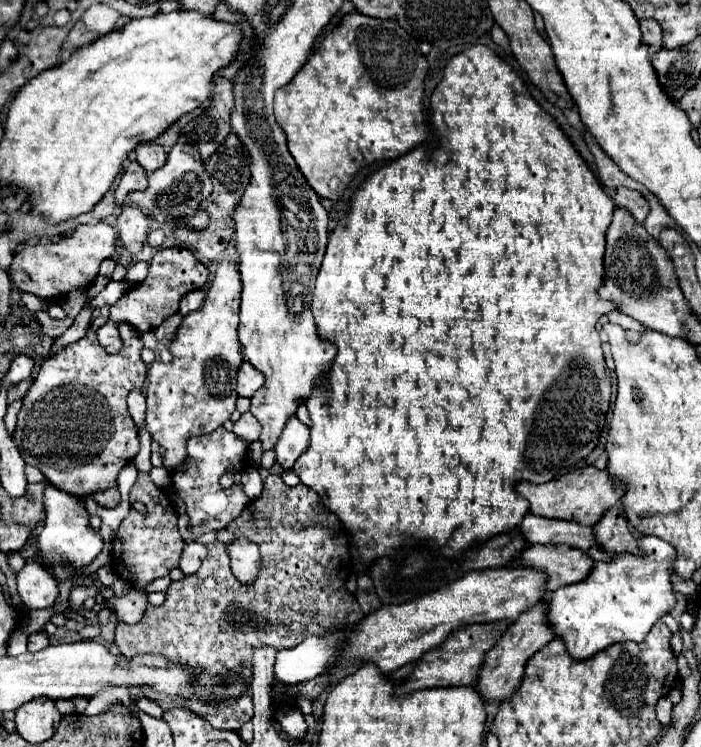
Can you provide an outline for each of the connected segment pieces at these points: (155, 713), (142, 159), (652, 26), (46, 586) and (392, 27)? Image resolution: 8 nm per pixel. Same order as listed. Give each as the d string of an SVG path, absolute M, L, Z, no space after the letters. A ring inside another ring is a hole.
M140 692L139 694L141 694L141 697L137 701L137 706L149 716L161 718L164 710L158 704L158 702L145 697L145 695L142 692Z
M147 142L147 144L137 146L135 156L137 156L137 162L139 162L147 172L153 172L153 170L161 168L161 166L165 164L165 158L167 158L163 146L159 146L159 144L155 144L155 142Z
M639 20L639 22L645 42L651 46L651 52L657 52L661 48L661 26L657 24L657 20Z
M29 560L17 574L17 590L25 608L29 610L53 606L59 594L55 578L49 576L49 572L45 572L45 568L41 568L33 560Z
M361 12L345 14L313 50L295 78L275 92L275 118L285 130L287 146L309 186L321 198L341 198L351 176L375 160L391 160L429 140L423 120L423 80L427 60L419 44L395 20L379 20Z

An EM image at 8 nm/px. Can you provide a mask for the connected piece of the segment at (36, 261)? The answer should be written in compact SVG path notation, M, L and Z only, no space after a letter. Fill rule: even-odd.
M97 222L93 226L81 224L69 236L61 236L57 242L35 246L27 242L21 244L21 250L15 252L7 272L19 290L37 294L39 298L57 298L73 288L91 286L91 282L97 276L99 264L105 258L115 256L115 240L117 240L115 228L105 222Z

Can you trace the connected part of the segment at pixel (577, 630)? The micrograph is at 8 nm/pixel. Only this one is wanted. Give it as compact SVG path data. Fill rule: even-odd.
M651 536L637 538L637 544L645 556L625 552L615 554L609 562L595 562L585 580L549 596L549 624L565 640L573 658L589 658L615 642L643 642L651 626L675 608L677 598L671 582L675 548L661 540L659 546L651 546Z

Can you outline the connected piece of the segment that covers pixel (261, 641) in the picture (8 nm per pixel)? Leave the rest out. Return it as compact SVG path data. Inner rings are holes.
M267 476L267 480L263 482L265 484L265 490L263 494L257 498L257 500L251 500L245 510L241 512L241 516L237 520L233 520L233 524L229 524L227 528L223 528L221 532L217 532L217 540L215 544L209 546L209 552L207 552L207 558L203 560L201 568L193 574L193 576L185 576L183 580L179 582L171 582L169 584L169 590L167 590L167 600L163 606L155 608L155 606L147 606L147 612L143 616L143 620L139 624L117 624L117 630L115 630L115 644L121 648L121 652L125 656L139 656L139 654L145 654L145 652L153 652L153 654L161 654L161 656L169 656L169 660L181 660L181 664L189 664L189 668L201 668L201 672L213 672L213 680L217 680L217 672L241 672L241 676L245 676L245 696L241 696L241 700L231 700L229 704L201 704L199 700L181 700L179 696L173 698L173 702L169 702L171 706L185 706L189 710L193 710L195 714L203 716L203 720L207 720L211 726L215 728L223 728L223 730L237 730L243 722L251 720L253 718L253 700L251 700L251 678L253 678L253 652L263 648L263 646L271 646L275 650L285 650L285 648L293 648L297 644L301 644L301 640L305 640L305 636L325 636L325 632L329 632L329 628L349 628L349 624L357 624L357 620L363 618L363 612L355 600L355 596L351 596L347 590L345 590L345 580L349 578L351 574L351 556L349 556L349 550L345 546L343 540L337 540L337 532L343 528L341 520L329 512L329 508L325 508L321 504L321 498L317 496L317 492L313 492L309 486L305 484L299 484L295 488L287 486L281 476ZM235 538L247 538L251 542L255 542L261 550L261 574L257 576L257 580L253 584L237 584L237 578L231 574L231 568L229 568L229 554L227 554L227 548L229 544L233 544Z

